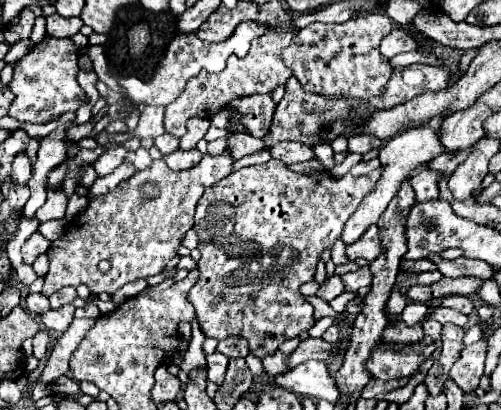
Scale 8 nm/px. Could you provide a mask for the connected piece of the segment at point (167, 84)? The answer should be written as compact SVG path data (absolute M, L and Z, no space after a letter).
M244 21L244 23L240 23L240 27L236 27L236 31L232 33L232 37L226 39L224 43L204 43L204 41L196 39L194 33L176 35L172 39L172 43L166 47L164 57L160 59L156 73L148 81L142 81L140 77L134 77L134 75L132 77L118 77L118 81L126 89L128 99L134 105L146 103L146 105L162 105L162 107L166 107L168 103L172 103L180 95L180 91L184 89L186 81L190 77L194 77L200 69L206 69L210 73L220 73L226 67L226 59L232 53L238 55L238 57L244 57L246 51L248 51L248 47L250 47L250 41L256 39L256 37L260 37L264 31L266 31L264 25L254 23L254 21Z

